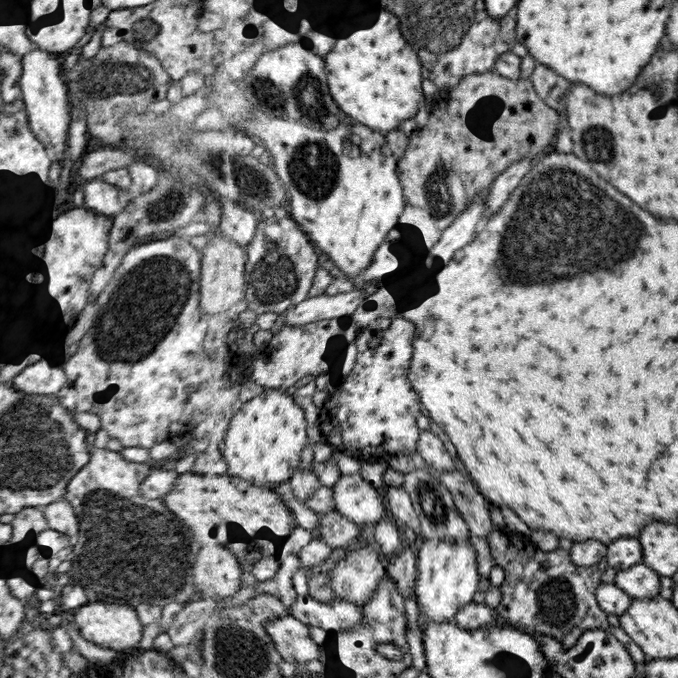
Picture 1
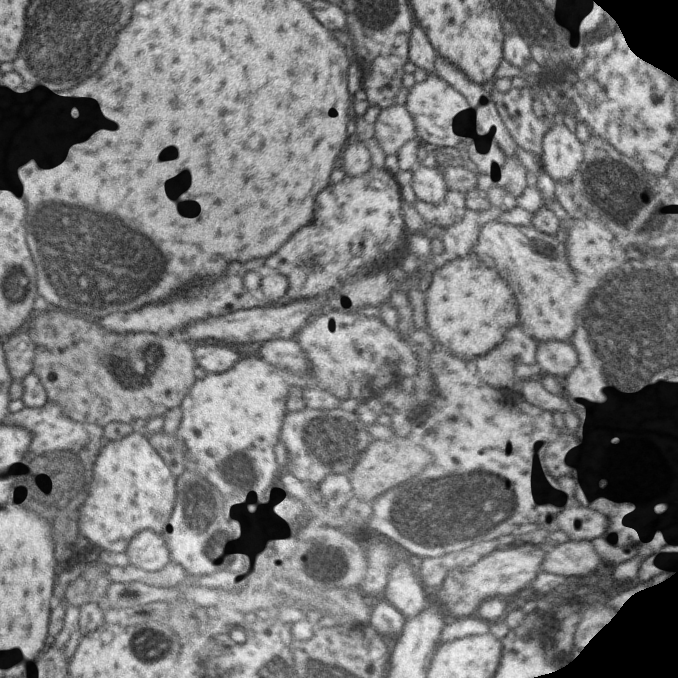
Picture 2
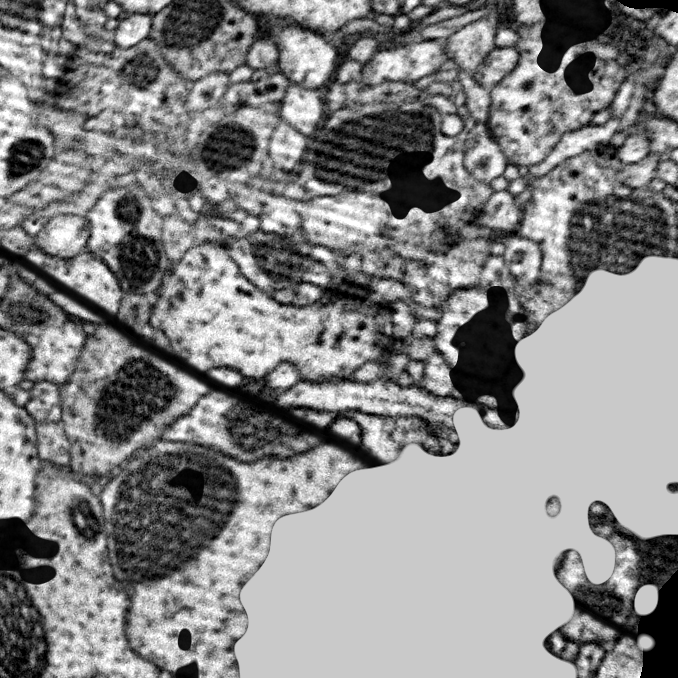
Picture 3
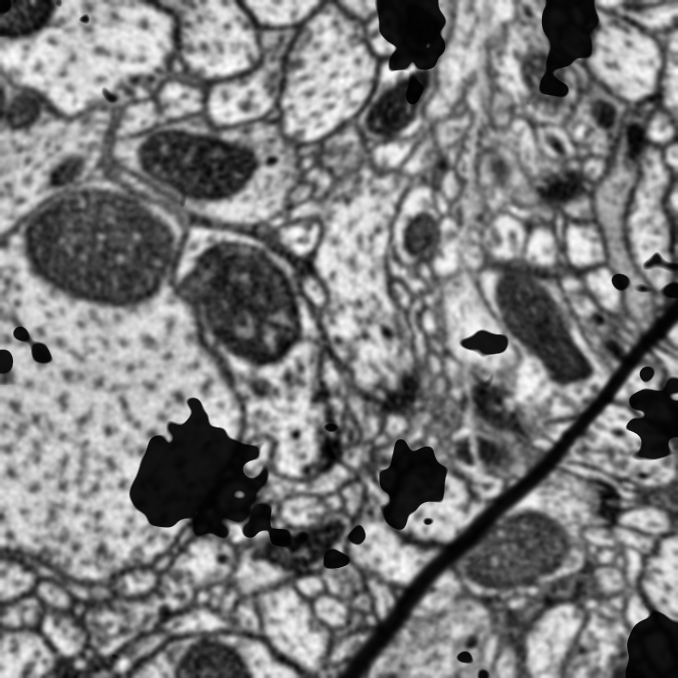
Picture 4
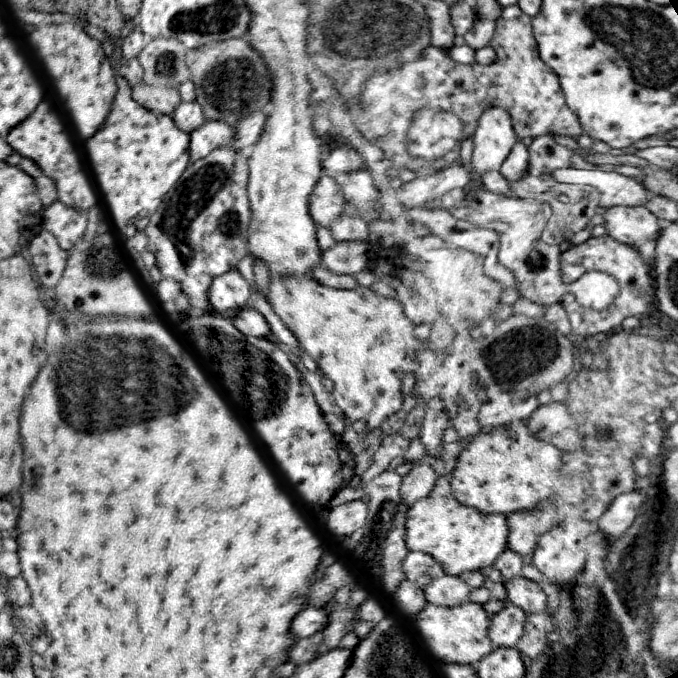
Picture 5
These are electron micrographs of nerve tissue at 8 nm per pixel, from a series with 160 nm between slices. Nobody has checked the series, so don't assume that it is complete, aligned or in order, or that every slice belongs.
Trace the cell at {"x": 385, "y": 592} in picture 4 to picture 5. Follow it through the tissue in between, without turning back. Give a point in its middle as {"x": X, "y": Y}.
{"x": 528, "y": 597}

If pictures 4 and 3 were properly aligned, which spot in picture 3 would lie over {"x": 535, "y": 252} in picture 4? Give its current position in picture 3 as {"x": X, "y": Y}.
{"x": 310, "y": 128}

